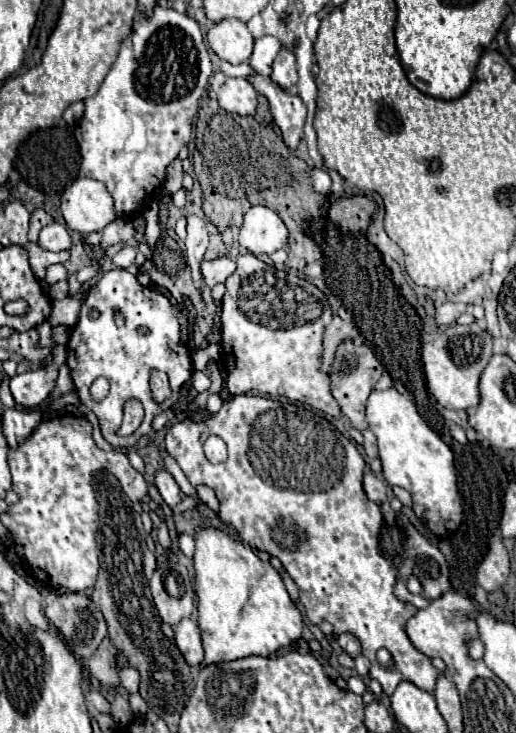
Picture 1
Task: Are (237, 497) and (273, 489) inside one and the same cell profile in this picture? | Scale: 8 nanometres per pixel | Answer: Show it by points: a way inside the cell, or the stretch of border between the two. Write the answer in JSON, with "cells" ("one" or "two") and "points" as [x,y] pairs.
{"cells":"one","points":[[254,494]]}

